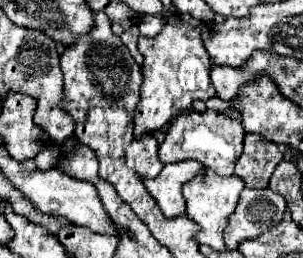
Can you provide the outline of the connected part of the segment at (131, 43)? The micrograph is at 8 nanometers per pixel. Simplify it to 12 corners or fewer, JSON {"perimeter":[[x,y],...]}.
{"perimeter":[[132,26],[122,36],[124,46],[132,58],[142,64],[142,54],[138,52],[138,26]]}

